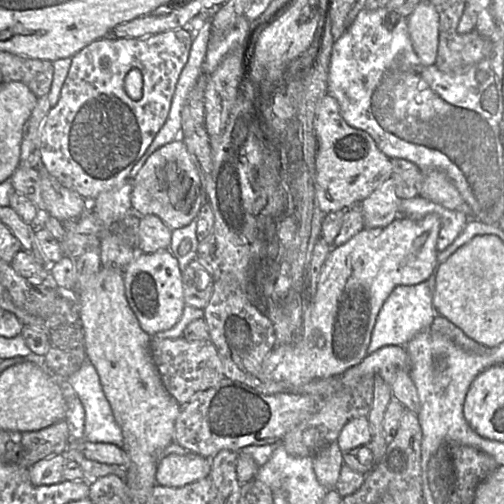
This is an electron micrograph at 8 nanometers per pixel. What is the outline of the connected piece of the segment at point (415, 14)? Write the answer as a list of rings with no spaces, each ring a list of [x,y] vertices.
[[[420,1],[408,16],[413,48],[424,65],[435,64],[439,42],[439,15],[429,1]]]

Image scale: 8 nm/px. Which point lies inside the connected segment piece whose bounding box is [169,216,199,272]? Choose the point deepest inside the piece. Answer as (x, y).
(184, 243)

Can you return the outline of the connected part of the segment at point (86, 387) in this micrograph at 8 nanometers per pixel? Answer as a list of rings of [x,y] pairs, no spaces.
[[[86,360],[74,374],[65,380],[66,392],[78,397],[85,411],[84,440],[92,443],[111,443],[122,448],[123,435],[115,421],[111,406],[103,392],[96,369]]]

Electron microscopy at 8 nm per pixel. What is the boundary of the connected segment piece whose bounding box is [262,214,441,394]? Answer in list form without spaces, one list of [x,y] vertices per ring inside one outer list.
[[[427,214],[420,220],[398,217],[385,227],[363,229],[343,245],[332,247],[322,266],[315,295],[310,297],[307,289],[301,299],[303,308],[296,332],[288,342],[276,344],[265,357],[265,375],[289,385],[288,393],[300,394],[299,389],[311,381],[340,376],[360,364],[367,356],[378,313],[390,293],[397,286],[426,282],[435,274],[440,228],[441,220],[436,214]]]

